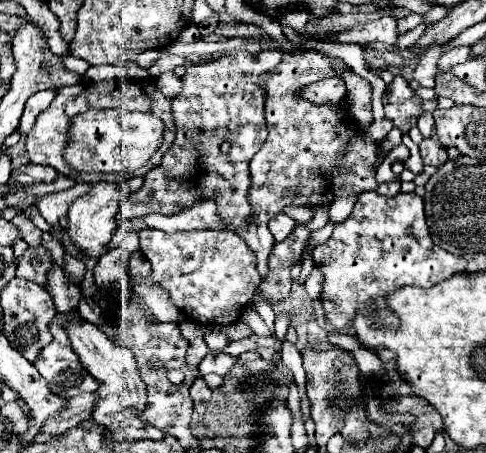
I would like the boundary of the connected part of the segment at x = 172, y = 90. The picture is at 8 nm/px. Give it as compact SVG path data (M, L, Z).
M174 72L162 74L162 76L156 80L156 86L158 86L158 90L160 90L170 102L176 100L178 94L180 94L180 90L182 90L182 82L180 82L180 78L178 78Z

